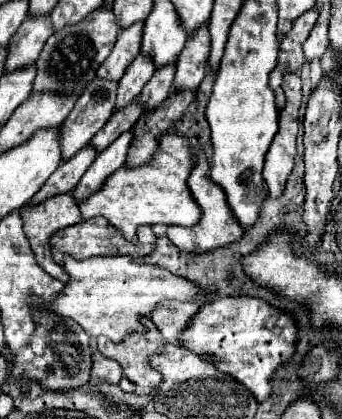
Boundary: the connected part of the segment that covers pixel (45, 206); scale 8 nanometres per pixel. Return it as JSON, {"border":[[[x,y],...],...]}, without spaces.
{"border":[[[61,193],[55,197],[49,197],[25,211],[21,211],[23,223],[25,223],[25,235],[31,243],[31,249],[37,257],[37,263],[55,279],[59,281],[67,281],[69,277],[63,273],[63,267],[57,265],[51,259],[51,247],[49,247],[49,237],[59,231],[65,229],[69,225],[79,223],[81,211],[77,207],[77,203],[73,201],[71,193]]]}

